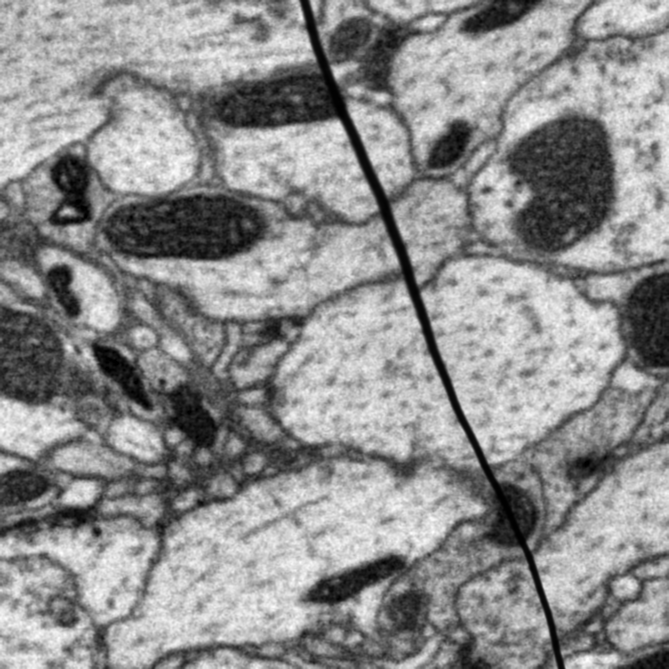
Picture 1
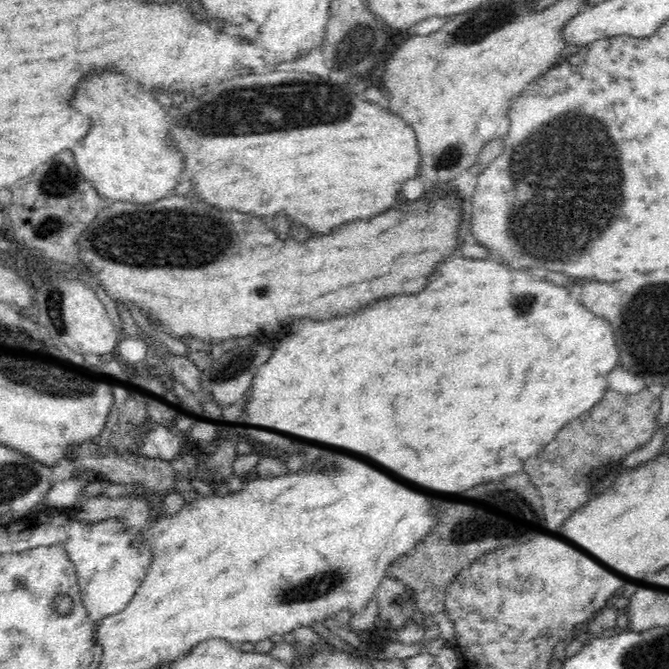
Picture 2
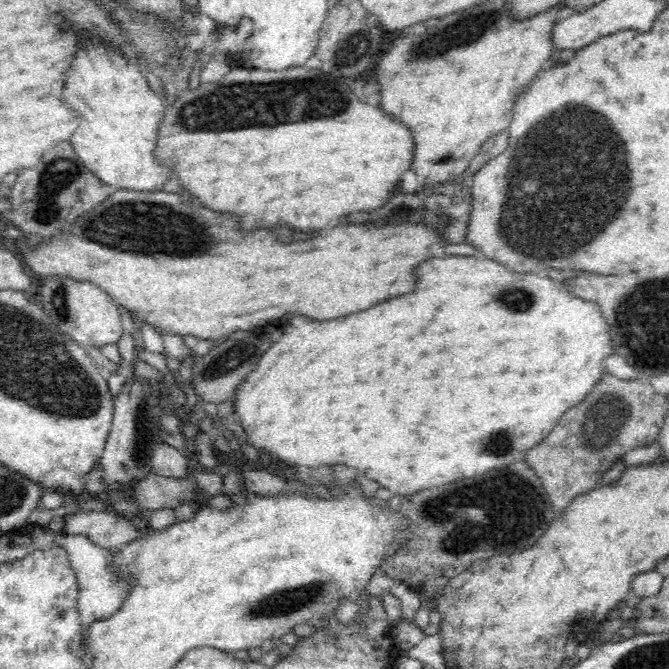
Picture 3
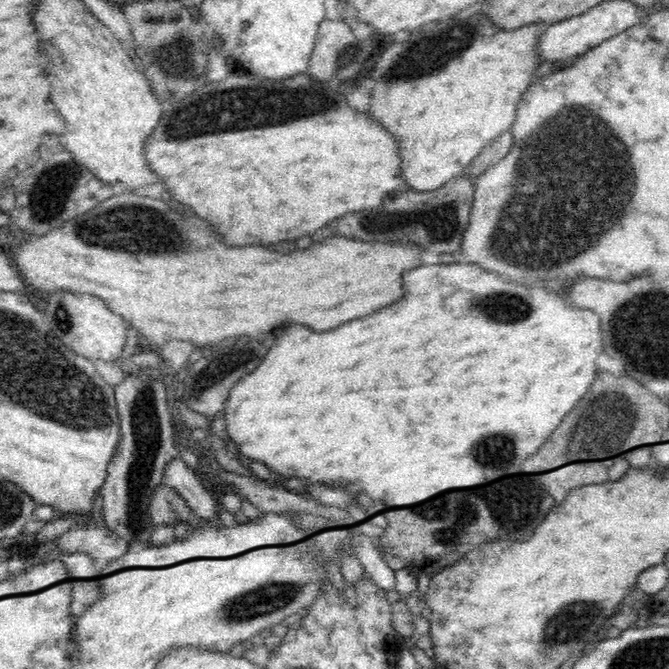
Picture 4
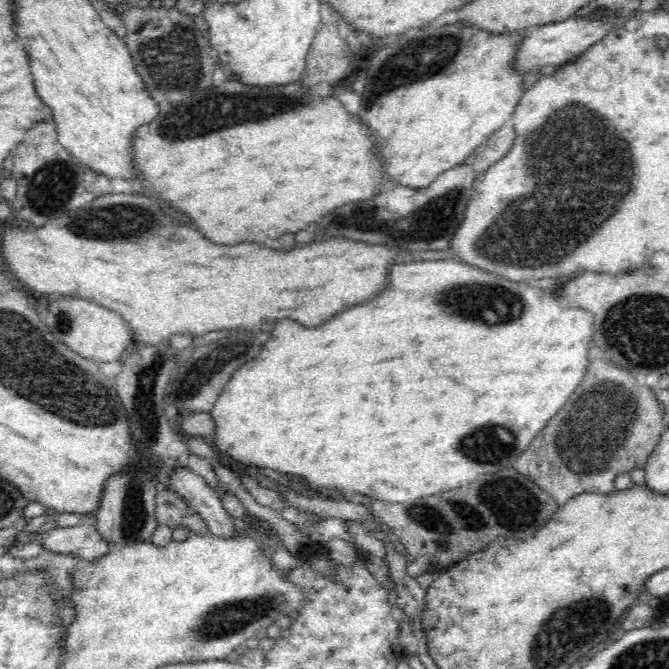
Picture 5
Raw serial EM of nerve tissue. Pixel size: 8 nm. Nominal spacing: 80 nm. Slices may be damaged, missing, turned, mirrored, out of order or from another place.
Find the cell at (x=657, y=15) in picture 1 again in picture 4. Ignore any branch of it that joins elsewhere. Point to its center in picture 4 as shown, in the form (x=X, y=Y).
(x=575, y=37)

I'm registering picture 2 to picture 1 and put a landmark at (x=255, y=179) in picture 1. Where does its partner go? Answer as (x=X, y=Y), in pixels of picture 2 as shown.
(x=242, y=189)

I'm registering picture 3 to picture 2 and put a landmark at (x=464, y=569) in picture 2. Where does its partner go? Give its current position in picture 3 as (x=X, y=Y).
(x=461, y=577)

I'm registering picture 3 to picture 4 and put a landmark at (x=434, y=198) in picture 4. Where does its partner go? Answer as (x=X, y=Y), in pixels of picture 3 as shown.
(x=433, y=193)

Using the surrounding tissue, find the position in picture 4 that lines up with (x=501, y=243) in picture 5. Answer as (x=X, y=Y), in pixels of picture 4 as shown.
(x=502, y=248)

